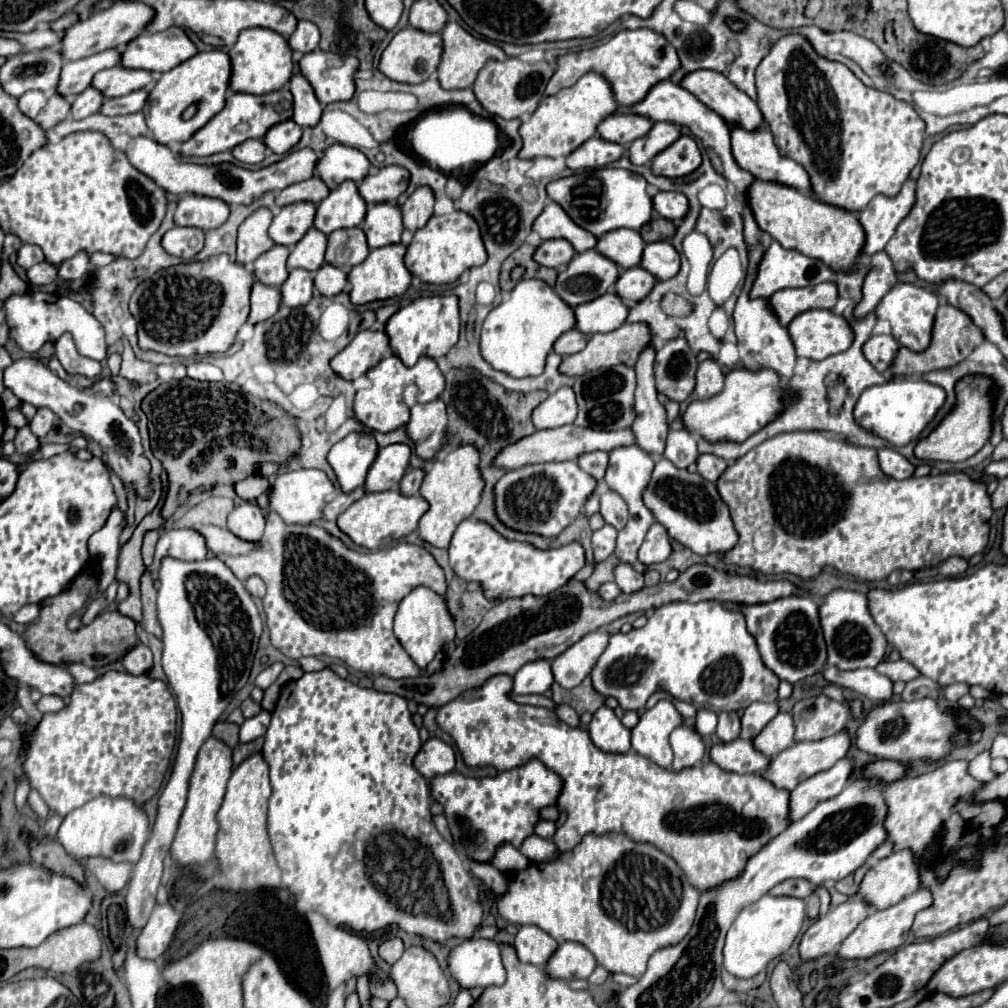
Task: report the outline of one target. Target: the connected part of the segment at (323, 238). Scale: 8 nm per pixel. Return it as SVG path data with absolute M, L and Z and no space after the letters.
M311 227L307 235L291 249L289 255L289 269L307 269L317 271L325 263L325 249L327 249L327 235Z

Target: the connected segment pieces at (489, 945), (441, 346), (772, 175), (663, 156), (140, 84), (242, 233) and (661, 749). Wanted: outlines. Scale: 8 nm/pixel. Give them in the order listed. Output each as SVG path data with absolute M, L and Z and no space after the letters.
M465 939L449 951L447 967L451 977L463 989L505 983L501 953L491 939Z
M435 295L415 299L411 305L399 309L385 327L389 335L393 353L407 365L413 367L421 355L439 359L447 355L447 351L459 339L459 299L455 295Z
M731 127L731 145L733 145L733 155L735 155L735 161L739 163L739 167L749 171L757 179L787 185L787 187L793 187L793 189L799 189L799 191L809 191L809 193L813 191L805 167L799 165L797 161L789 159L789 157L783 157L779 153L779 149L777 149L777 145L773 141L773 135L771 135L771 131L767 127L757 129L753 133L749 133L749 131L741 129L741 127Z
M683 135L653 159L651 169L655 175L677 179L693 173L699 165L701 165L701 151L697 143L691 137Z
M115 65L111 69L103 69L93 77L93 87L101 89L105 97L121 97L137 89L149 87L153 81L151 71L145 69L125 69Z
M257 209L251 217L243 221L237 237L237 261L241 261L243 265L251 265L259 255L275 245L267 233L271 221L271 209Z
M669 699L659 701L653 709L647 709L637 727L631 731L631 747L635 753L651 759L659 767L671 767L669 735L675 727L683 725L683 715Z

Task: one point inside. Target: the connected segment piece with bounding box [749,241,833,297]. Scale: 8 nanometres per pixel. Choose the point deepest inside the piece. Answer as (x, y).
(781, 268)

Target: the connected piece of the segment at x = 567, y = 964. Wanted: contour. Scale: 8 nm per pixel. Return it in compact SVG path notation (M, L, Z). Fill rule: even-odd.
M565 941L549 959L545 969L551 977L571 981L571 979L587 979L595 967L597 961L585 945L575 941Z

